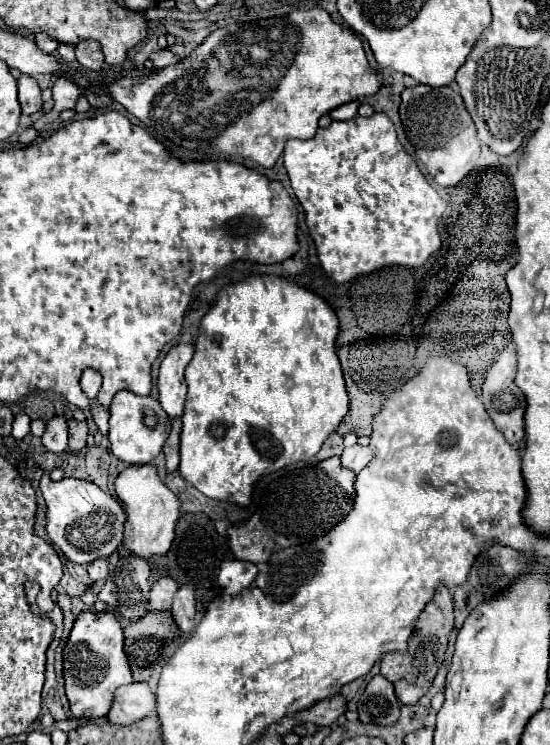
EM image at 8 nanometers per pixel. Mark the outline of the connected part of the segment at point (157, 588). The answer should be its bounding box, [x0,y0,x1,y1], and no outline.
[151,577,177,611]

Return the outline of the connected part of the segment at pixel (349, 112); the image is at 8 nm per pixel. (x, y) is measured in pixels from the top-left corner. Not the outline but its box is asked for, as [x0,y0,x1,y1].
[329,101,361,121]

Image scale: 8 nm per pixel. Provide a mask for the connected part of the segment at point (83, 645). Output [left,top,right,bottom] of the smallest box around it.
[63,609,133,719]

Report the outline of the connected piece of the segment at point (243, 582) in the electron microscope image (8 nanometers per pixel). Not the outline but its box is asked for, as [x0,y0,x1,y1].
[217,559,259,595]

